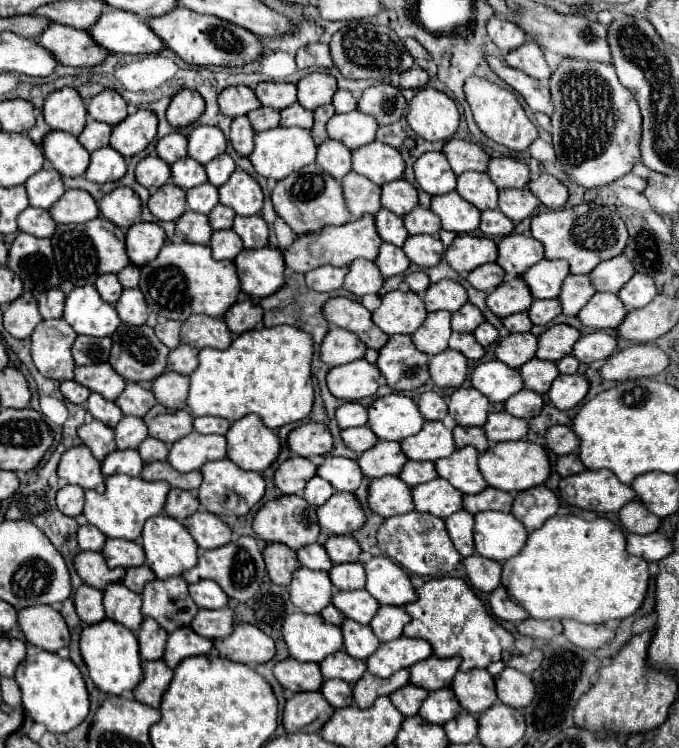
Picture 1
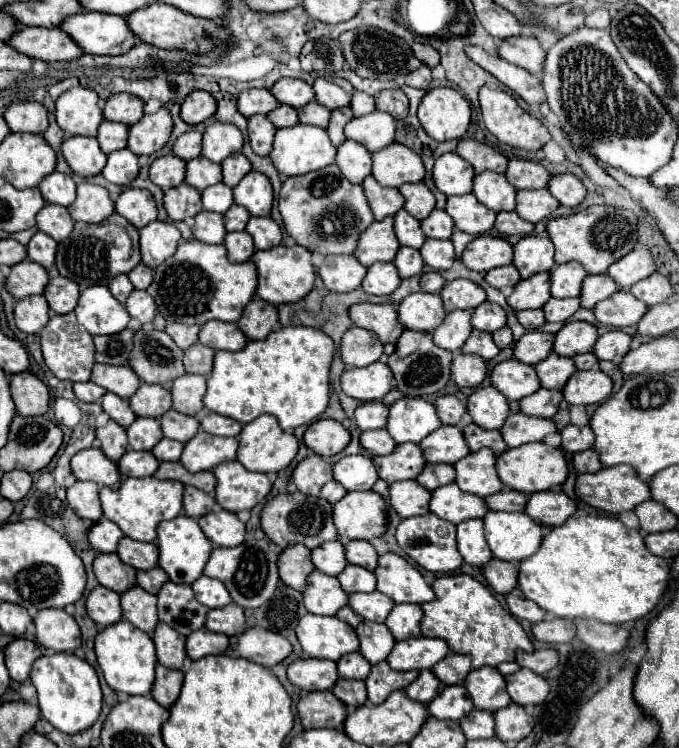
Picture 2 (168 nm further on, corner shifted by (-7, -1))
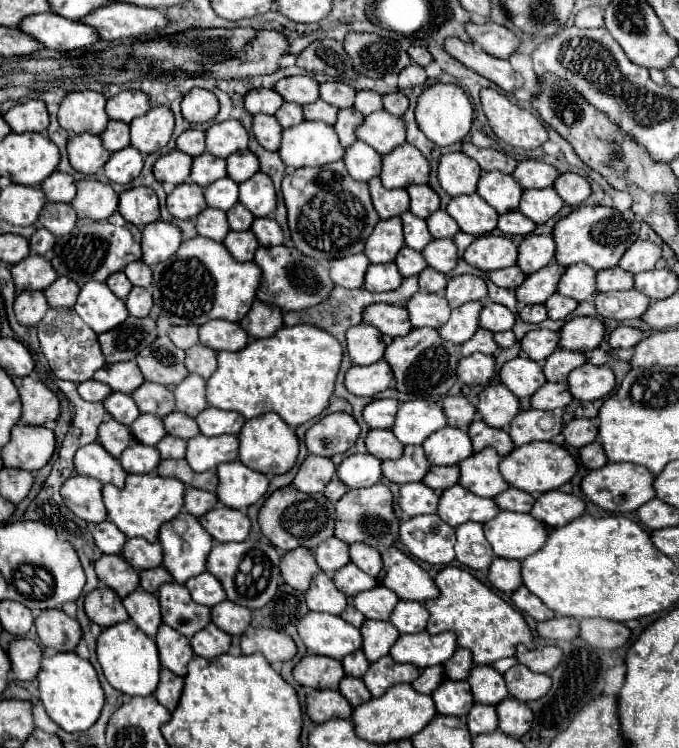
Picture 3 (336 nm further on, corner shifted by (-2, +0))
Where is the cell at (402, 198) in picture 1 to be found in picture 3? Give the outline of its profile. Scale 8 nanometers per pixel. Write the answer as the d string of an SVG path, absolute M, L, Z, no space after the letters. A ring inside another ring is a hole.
M408 186L406 188L410 194L410 212L416 214L418 218L428 218L432 212L440 208L440 198L430 186Z

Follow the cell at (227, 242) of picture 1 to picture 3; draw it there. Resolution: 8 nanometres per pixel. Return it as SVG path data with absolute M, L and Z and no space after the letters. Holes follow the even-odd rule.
M230 230L226 240L224 240L224 246L230 250L230 254L238 262L246 262L246 260L254 258L254 252L258 248L258 240L256 240L256 236L250 230L248 232L234 232L234 230Z

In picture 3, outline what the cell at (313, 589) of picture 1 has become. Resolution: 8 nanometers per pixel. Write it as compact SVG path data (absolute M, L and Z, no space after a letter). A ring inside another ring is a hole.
M320 572L306 592L306 604L314 612L342 614L344 608L348 606L348 598L336 588L328 574Z

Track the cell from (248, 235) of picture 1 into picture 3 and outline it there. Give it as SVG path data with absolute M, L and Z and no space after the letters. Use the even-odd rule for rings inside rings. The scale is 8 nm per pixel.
M268 216L256 218L254 226L250 230L256 234L260 246L278 246L278 244L284 242L282 228L278 226L278 222L274 218L268 218Z

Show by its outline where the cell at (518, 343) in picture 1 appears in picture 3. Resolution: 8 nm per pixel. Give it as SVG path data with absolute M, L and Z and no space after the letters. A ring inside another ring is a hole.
M532 330L532 332L528 332L520 340L520 344L522 344L522 352L528 358L532 358L536 362L542 362L558 348L558 340L560 340L558 332L552 332L552 330Z

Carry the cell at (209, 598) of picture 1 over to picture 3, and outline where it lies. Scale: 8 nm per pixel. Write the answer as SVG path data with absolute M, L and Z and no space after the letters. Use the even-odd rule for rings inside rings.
M202 572L186 582L186 588L190 590L190 596L194 602L204 606L216 606L218 602L226 600L226 592L218 578L214 578L210 572Z

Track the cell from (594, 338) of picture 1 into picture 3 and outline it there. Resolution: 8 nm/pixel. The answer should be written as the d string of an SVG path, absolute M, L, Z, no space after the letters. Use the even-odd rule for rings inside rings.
M618 326L610 334L608 344L612 350L620 350L620 348L634 348L640 340L642 340L642 330L632 328L632 326Z

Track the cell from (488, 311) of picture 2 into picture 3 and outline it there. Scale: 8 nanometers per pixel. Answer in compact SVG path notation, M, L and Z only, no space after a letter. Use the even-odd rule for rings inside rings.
M486 302L480 314L480 326L490 330L490 332L504 332L512 330L516 322L516 316L502 304L496 302Z

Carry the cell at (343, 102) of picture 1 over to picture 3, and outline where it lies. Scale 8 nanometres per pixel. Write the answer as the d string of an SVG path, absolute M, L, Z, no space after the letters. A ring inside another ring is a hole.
M360 90L356 94L354 108L360 110L364 116L368 116L372 112L378 112L378 110L382 110L382 94L378 94L374 90Z

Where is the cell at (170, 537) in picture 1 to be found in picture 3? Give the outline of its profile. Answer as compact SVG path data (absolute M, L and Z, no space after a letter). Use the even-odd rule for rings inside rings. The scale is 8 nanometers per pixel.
M182 510L174 520L166 522L160 528L160 544L164 548L164 562L162 566L174 576L178 584L184 584L188 578L196 576L198 570L206 570L206 558L212 550L214 538L204 530L198 518L194 518L190 512Z

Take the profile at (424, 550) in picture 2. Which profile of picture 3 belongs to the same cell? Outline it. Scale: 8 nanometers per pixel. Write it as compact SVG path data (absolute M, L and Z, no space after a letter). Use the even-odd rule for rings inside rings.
M436 514L414 516L402 522L400 540L422 562L446 566L454 560L454 528Z

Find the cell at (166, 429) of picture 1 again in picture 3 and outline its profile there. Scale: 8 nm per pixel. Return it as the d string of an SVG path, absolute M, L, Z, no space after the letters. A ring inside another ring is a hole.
M174 410L170 412L166 418L164 418L164 426L166 426L166 432L172 434L172 436L178 436L178 438L184 438L184 440L190 440L194 436L200 434L198 430L198 424L194 418Z

